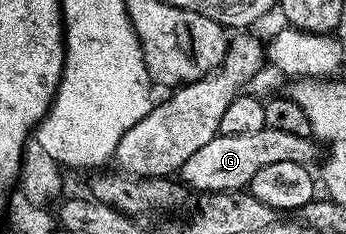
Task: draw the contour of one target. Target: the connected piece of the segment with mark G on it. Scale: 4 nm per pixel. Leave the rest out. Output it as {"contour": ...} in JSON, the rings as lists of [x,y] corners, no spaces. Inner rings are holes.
{"contour":[[[262,128],[257,134],[229,134],[228,136],[217,135],[189,162],[179,167],[177,176],[188,189],[196,188],[196,193],[208,192],[237,192],[246,189],[251,183],[253,174],[272,162],[297,162],[298,164],[310,165],[315,156],[317,144],[314,139],[288,134],[282,130]],[[191,187],[191,188],[190,188]]]}

